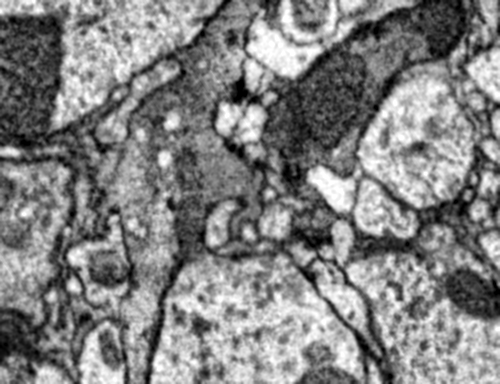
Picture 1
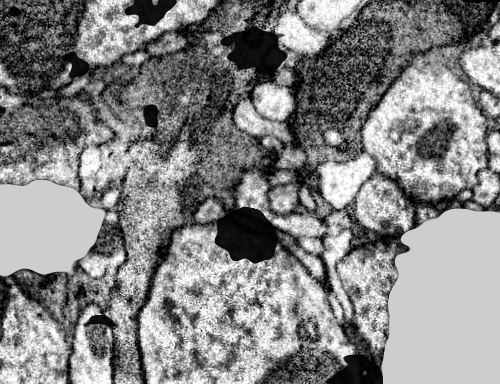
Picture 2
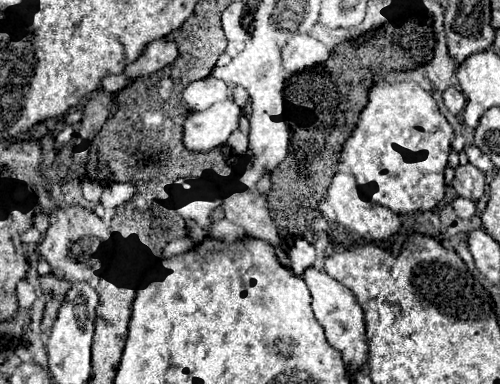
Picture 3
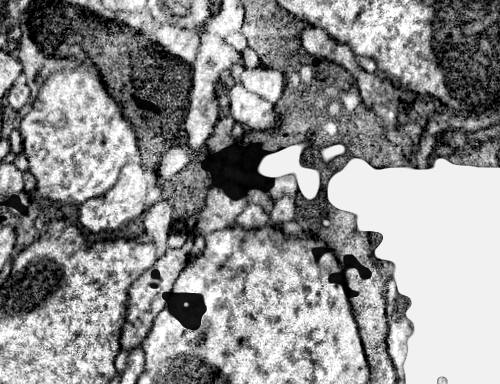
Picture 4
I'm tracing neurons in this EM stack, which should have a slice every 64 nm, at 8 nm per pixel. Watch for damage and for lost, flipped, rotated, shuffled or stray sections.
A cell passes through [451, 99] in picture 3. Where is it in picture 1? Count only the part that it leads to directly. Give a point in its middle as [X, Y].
[476, 101]

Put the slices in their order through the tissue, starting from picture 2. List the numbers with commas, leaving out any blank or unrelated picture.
2, 1, 4, 3

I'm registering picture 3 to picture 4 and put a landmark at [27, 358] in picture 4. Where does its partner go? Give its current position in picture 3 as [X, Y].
[455, 360]

